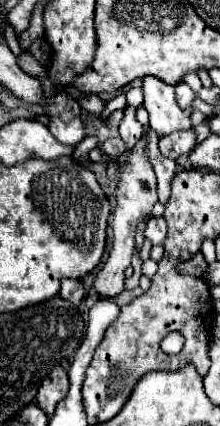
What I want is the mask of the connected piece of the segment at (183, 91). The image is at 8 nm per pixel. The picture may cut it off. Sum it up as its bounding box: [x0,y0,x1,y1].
[175,82,195,108]

